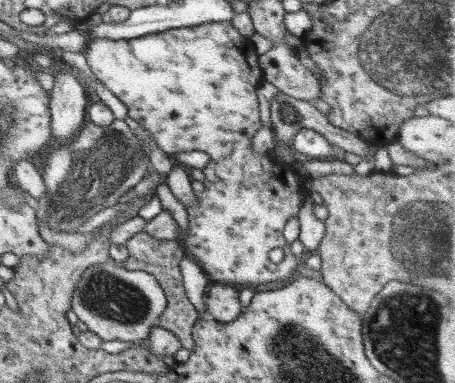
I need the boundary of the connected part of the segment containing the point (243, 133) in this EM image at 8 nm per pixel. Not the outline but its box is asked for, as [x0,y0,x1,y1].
[83,21,304,289]

